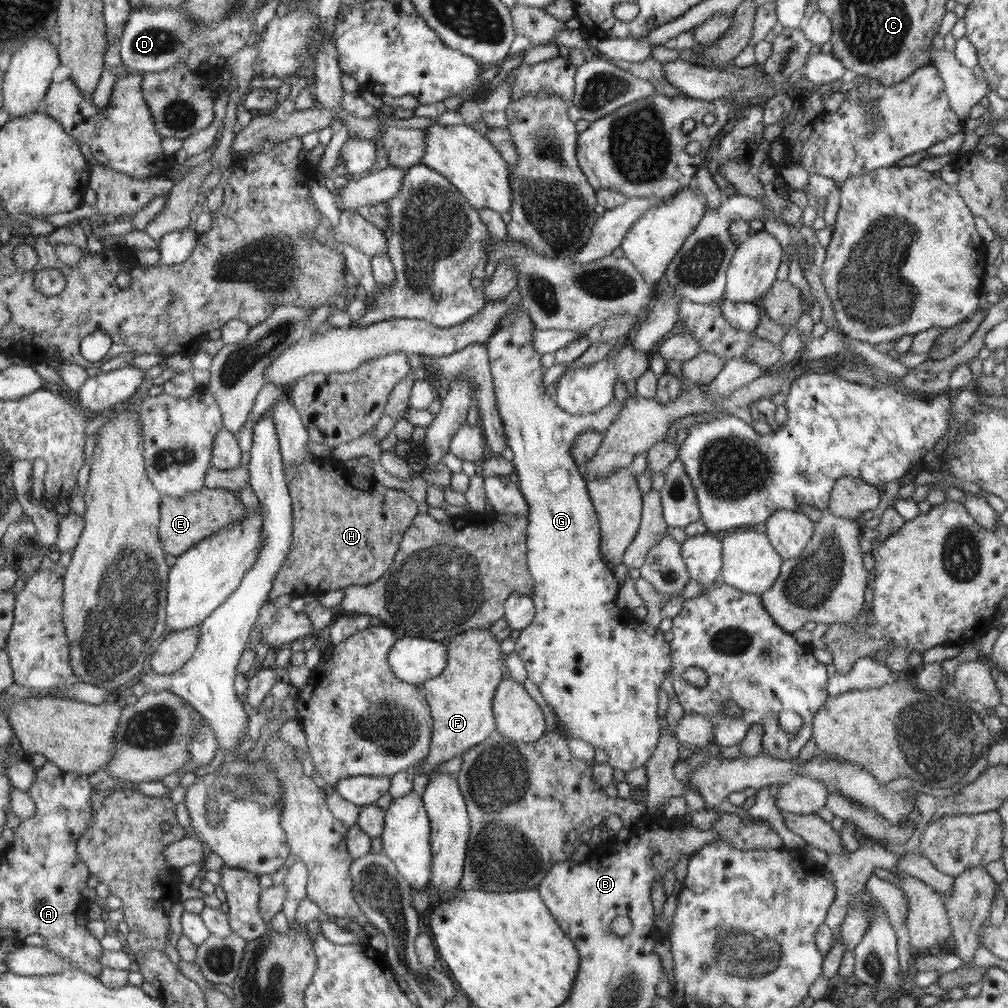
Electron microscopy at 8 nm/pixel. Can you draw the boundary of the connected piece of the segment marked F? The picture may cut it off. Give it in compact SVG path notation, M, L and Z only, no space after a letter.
M468 630L462 632L458 636L454 636L447 643L449 649L448 664L442 670L440 676L435 676L423 683L425 697L430 707L430 715L432 715L430 754L418 774L428 774L433 768L439 764L443 764L447 760L452 760L456 756L463 756L472 746L484 742L492 732L497 730L494 713L492 710L492 702L496 687L502 682L502 674L505 667L502 665L502 650L500 642L496 640L490 630Z

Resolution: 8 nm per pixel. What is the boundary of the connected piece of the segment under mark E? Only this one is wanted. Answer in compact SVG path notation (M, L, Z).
M204 487L198 492L188 492L184 498L170 498L162 496L160 502L160 524L158 538L164 551L178 556L204 540L228 528L232 524L242 523L247 518L246 506L239 500L236 493L224 488Z

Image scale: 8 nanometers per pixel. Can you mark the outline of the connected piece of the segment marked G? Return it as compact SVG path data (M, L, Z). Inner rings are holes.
M514 306L498 322L498 330L486 342L506 445L514 452L512 464L519 478L517 485L527 503L527 567L535 584L532 598L536 614L533 621L520 631L514 651L524 661L528 680L538 686L556 716L557 732L565 738L584 740L594 749L600 748L608 756L607 764L628 773L645 766L660 738L658 691L666 672L672 672L670 644L660 629L639 619L622 617L622 609L615 603L621 585L602 558L599 519L585 477L569 449L574 440L589 429L605 433L629 394L626 384L617 380L615 400L596 415L571 416L563 412L546 395L544 369L540 362L542 355L532 348L534 329L528 312Z

